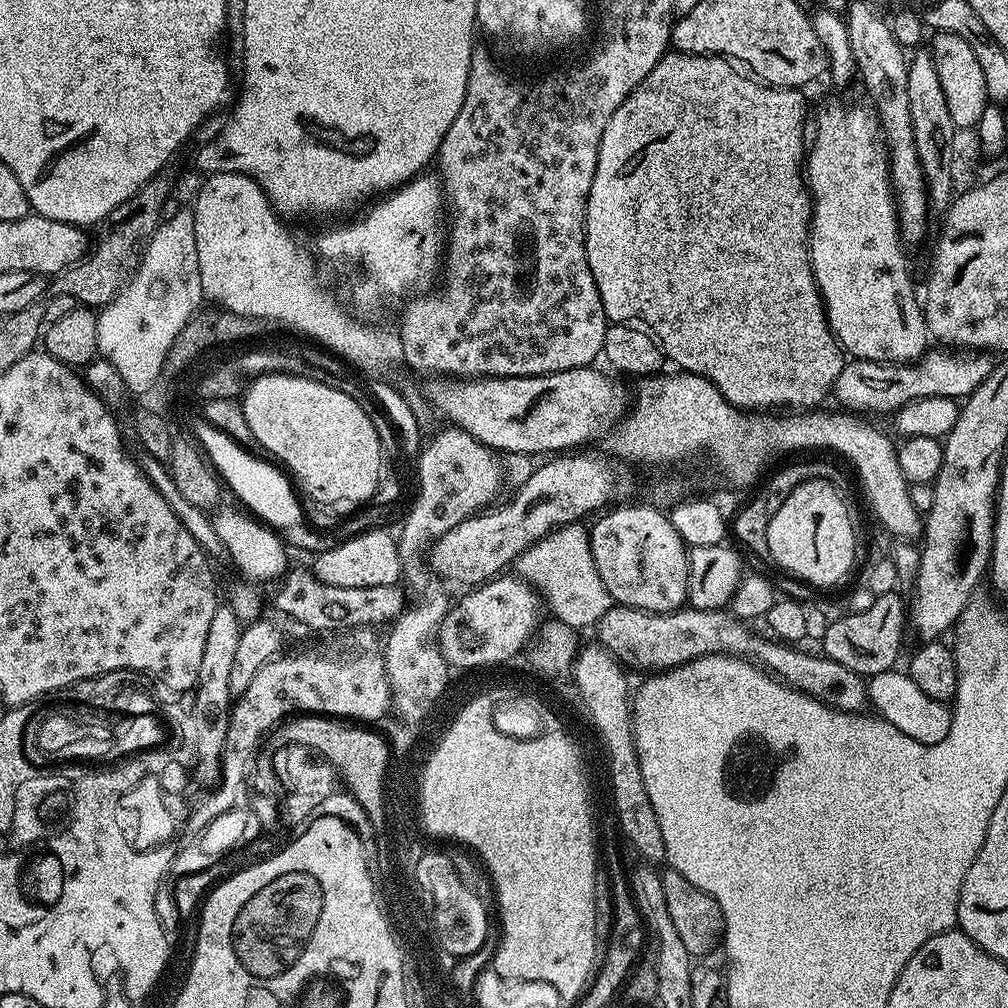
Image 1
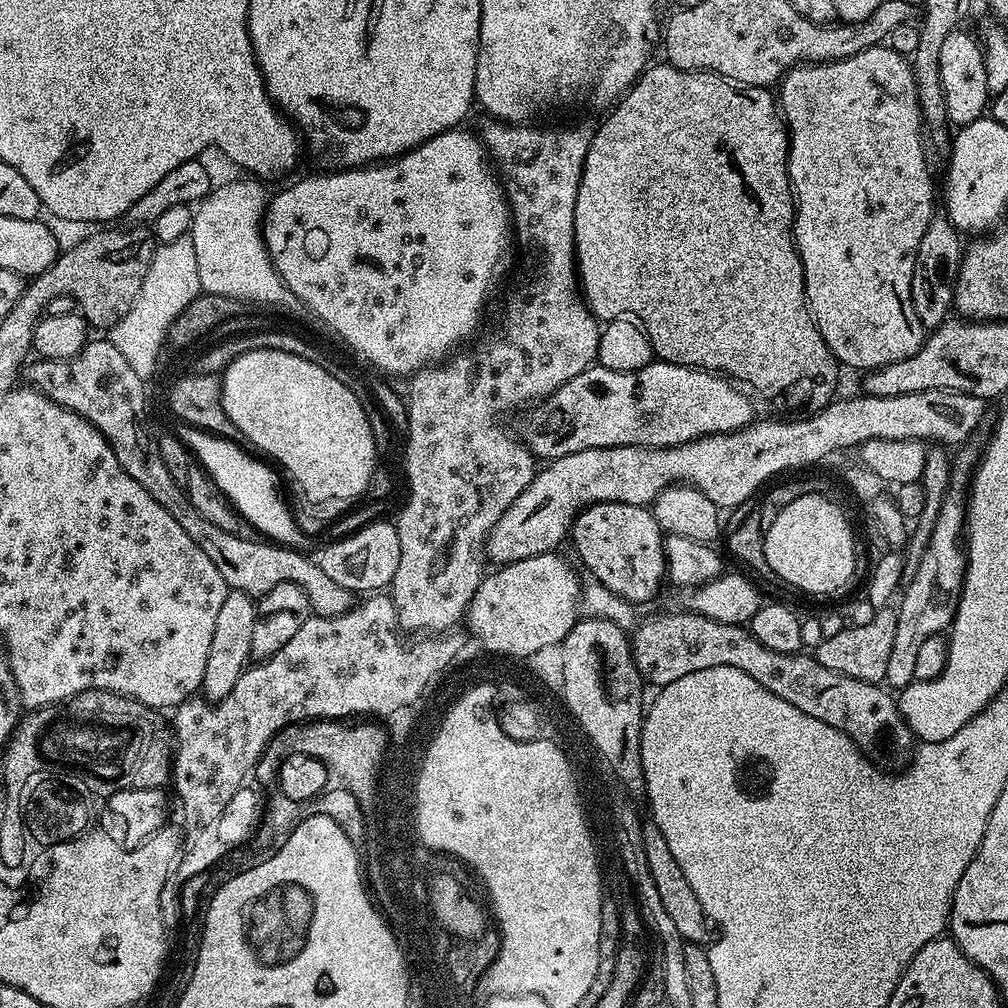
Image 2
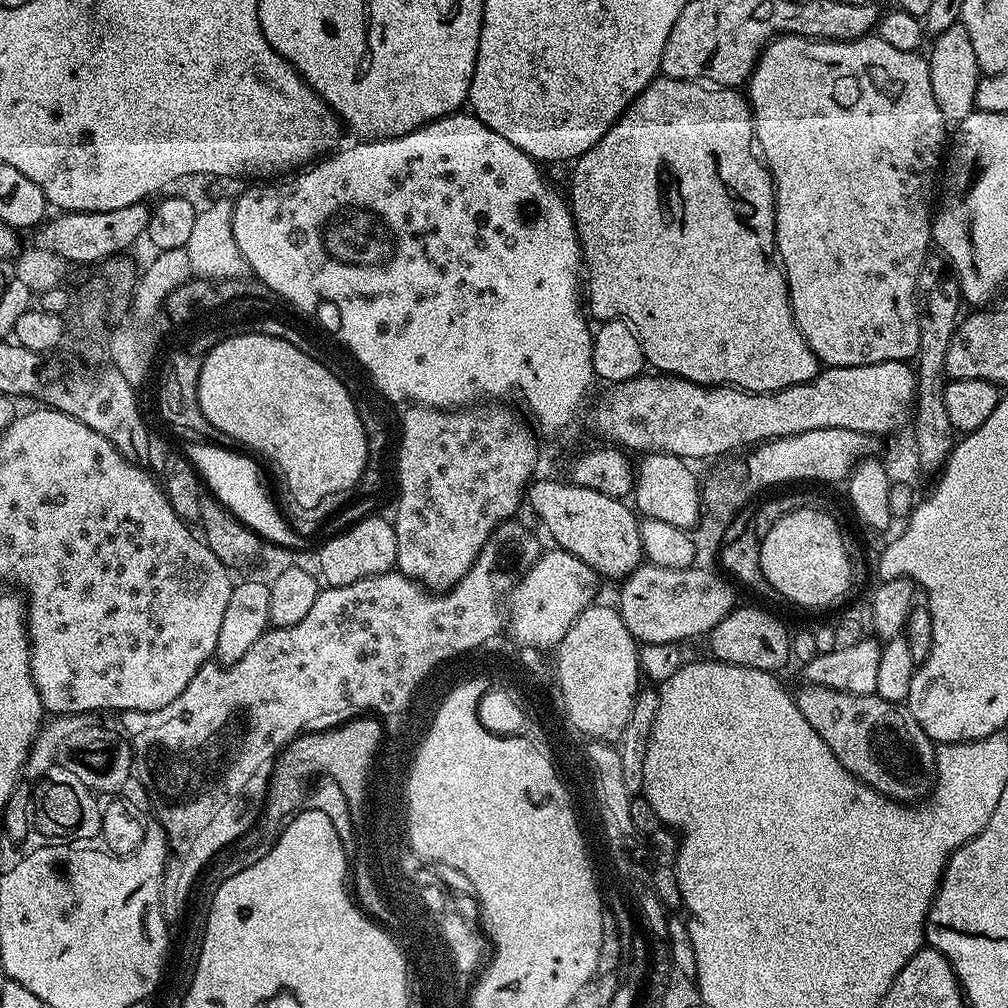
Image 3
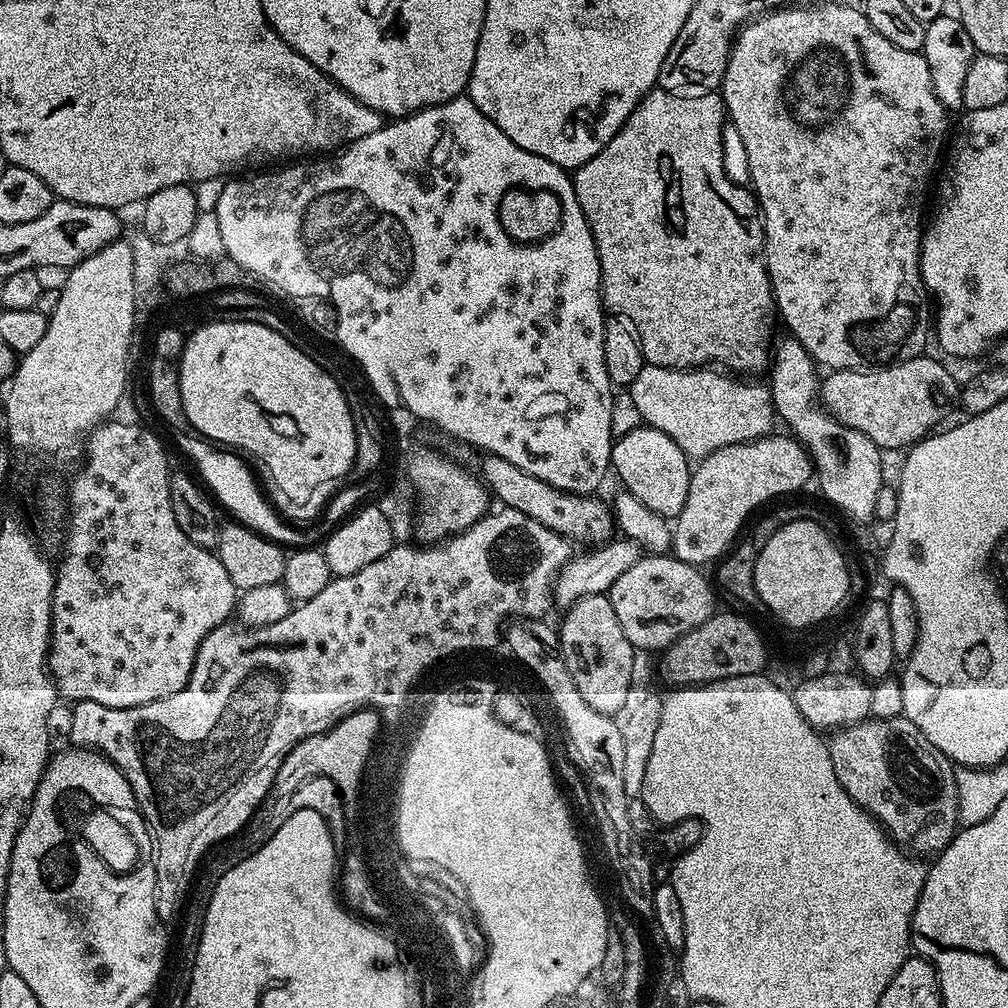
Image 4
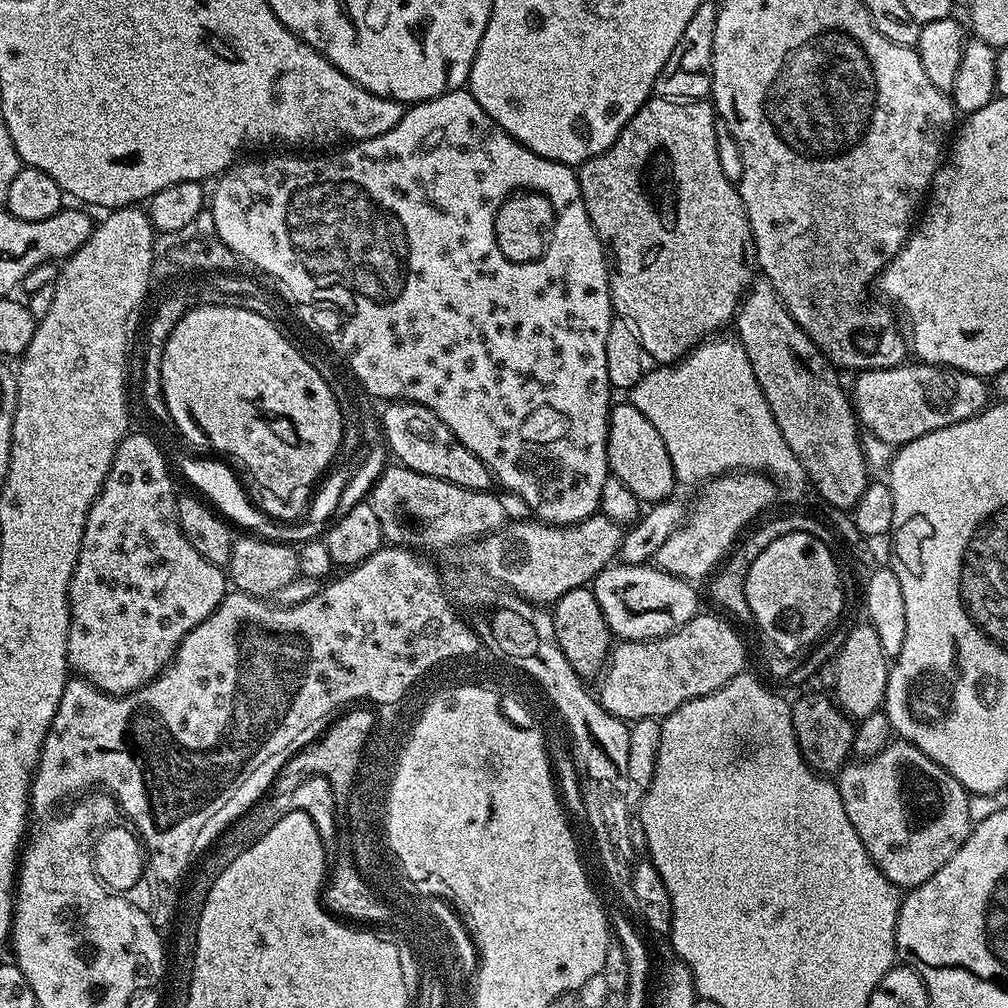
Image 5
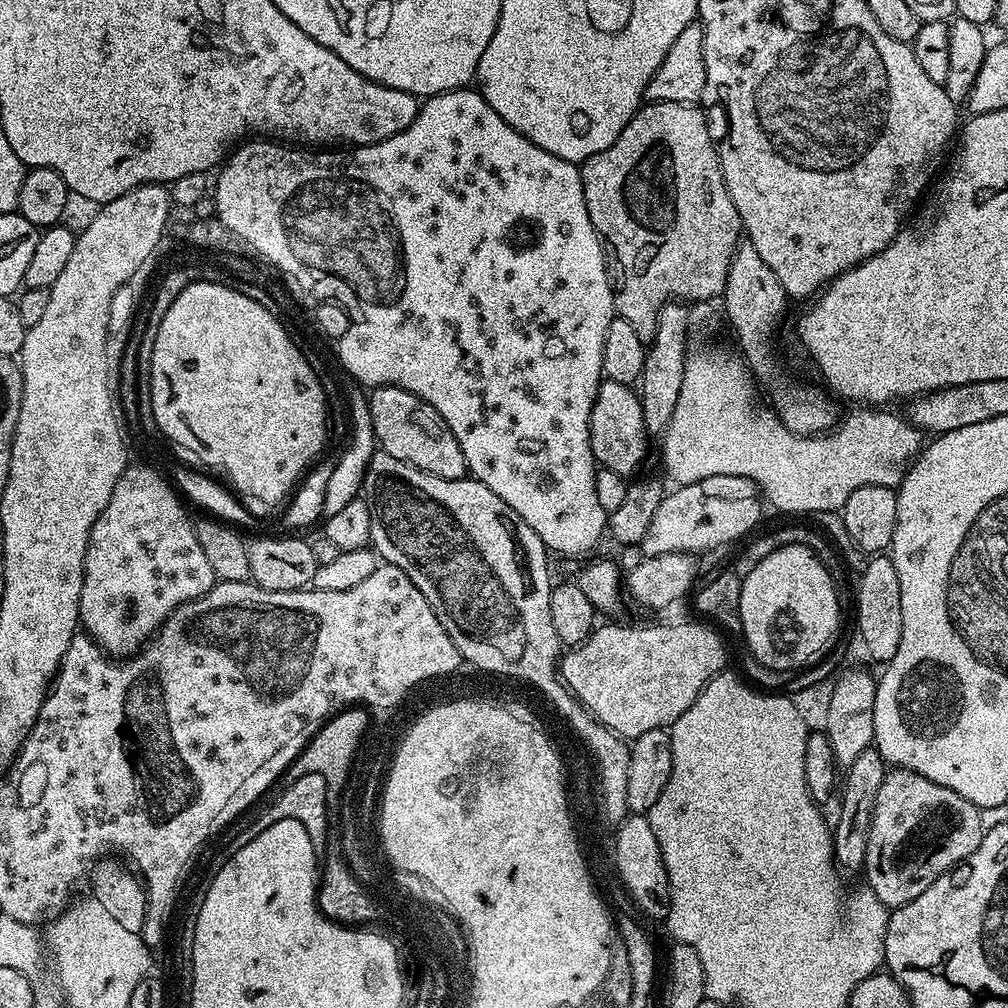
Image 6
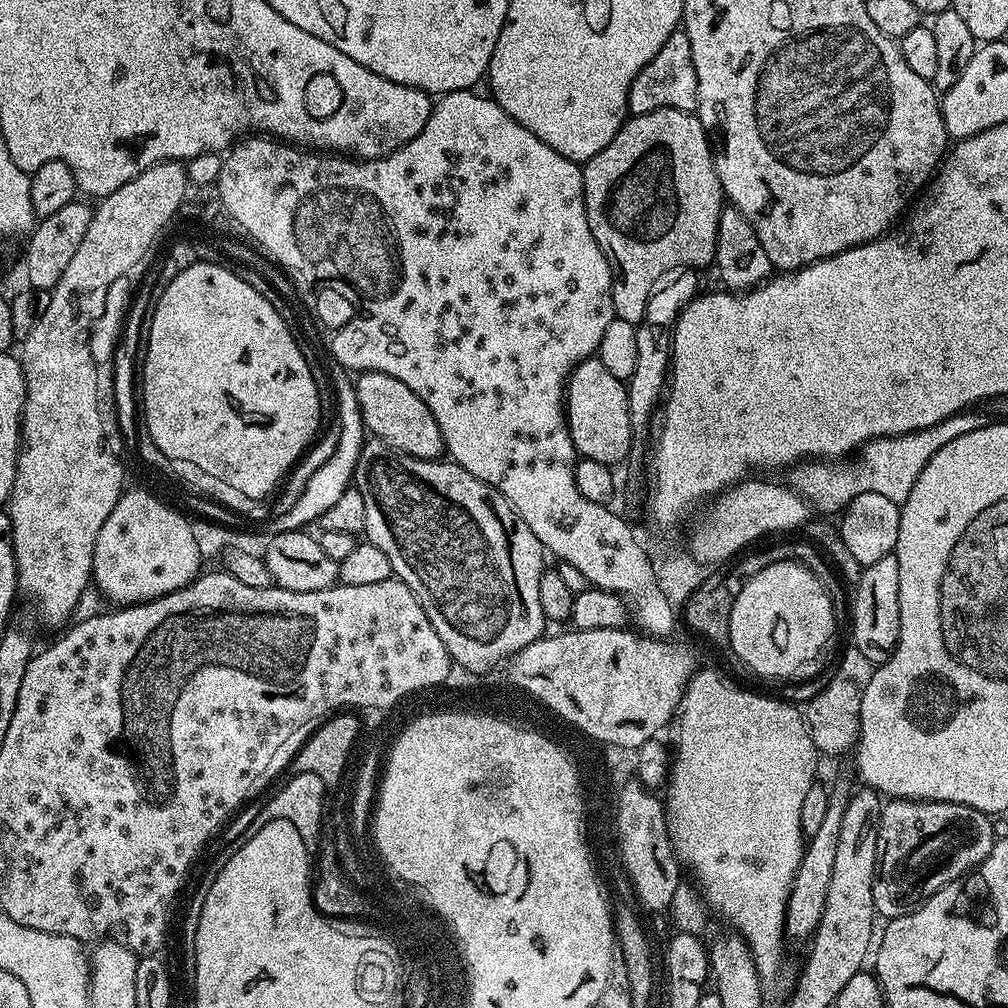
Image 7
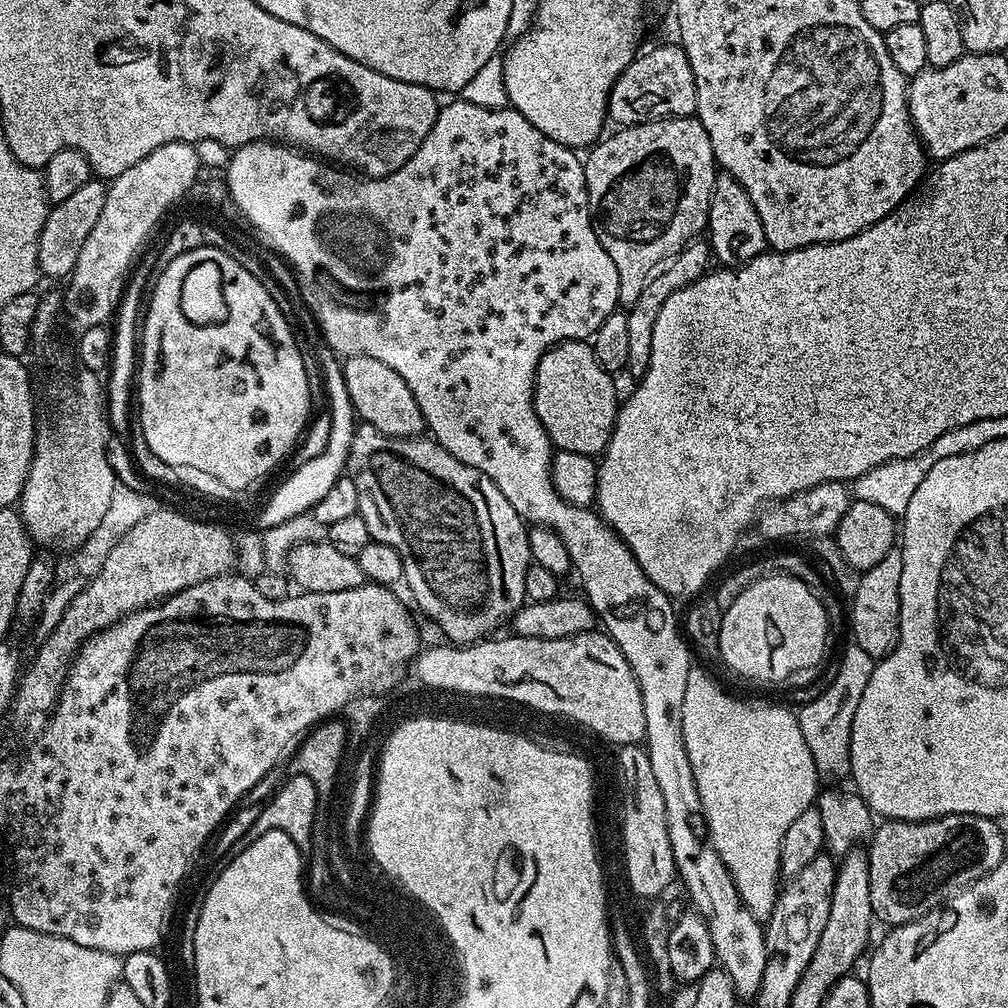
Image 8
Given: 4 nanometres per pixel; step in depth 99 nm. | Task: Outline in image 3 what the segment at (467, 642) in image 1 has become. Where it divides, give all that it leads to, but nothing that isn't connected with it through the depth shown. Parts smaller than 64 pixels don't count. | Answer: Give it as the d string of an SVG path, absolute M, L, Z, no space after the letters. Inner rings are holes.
M553 547L552 552L545 551L536 564L512 589L507 601L513 607L513 627L516 636L528 643L552 644L553 641L566 638L566 630L574 626L578 614L586 610L597 599L596 571L582 558Z

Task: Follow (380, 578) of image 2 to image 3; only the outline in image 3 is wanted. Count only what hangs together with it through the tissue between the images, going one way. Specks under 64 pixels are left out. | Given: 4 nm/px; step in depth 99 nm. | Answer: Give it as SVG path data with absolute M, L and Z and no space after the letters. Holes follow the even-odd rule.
M380 514L369 515L325 541L324 549L320 552L320 568L318 567L325 585L334 588L350 586L350 582L358 582L367 576L393 571L396 562L396 530L393 521L383 520Z

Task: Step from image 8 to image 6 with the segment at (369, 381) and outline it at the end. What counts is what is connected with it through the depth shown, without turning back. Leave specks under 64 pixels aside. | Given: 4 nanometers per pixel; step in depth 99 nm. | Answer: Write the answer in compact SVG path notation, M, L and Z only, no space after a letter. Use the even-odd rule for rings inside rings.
M389 384L382 388L372 388L366 405L379 451L438 478L462 480L469 475L468 463L458 446L458 438L450 434L450 426L446 426L442 414L438 414L434 406L430 406L413 392Z

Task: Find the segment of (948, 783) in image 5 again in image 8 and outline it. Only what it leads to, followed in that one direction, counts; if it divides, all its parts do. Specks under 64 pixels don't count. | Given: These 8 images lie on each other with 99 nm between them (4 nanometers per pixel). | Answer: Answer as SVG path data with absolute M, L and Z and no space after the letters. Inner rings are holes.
M950 814L933 820L890 820L885 819L880 829L871 833L872 845L866 848L870 866L870 906L873 917L884 926L909 924L925 916L932 908L938 908L955 892L961 892L967 884L990 874L994 866L1006 859L1004 832L990 816L974 814Z

